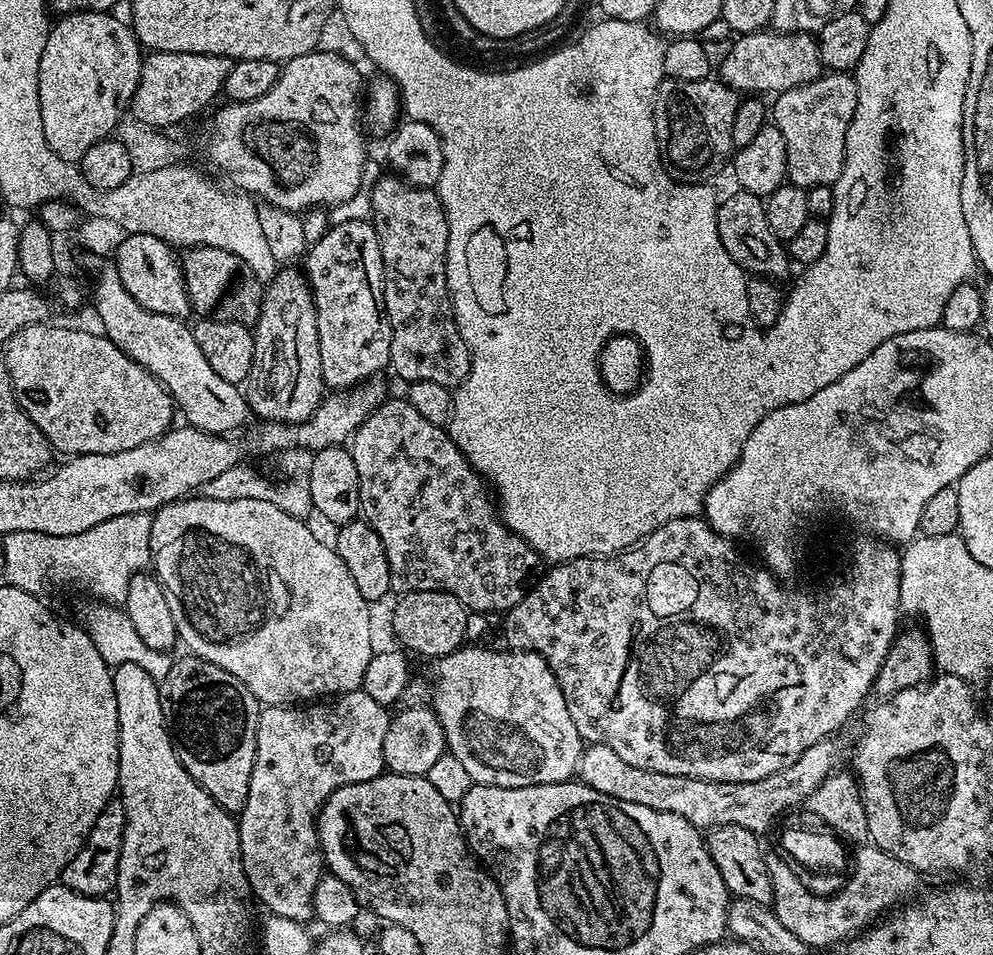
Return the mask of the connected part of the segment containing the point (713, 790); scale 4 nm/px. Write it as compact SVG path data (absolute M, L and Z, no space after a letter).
M819 740L794 766L782 770L758 782L714 782L695 780L678 774L658 774L654 770L642 770L622 762L614 750L605 744L588 744L580 755L578 769L579 783L598 790L598 794L610 794L622 802L634 802L634 806L650 806L650 810L662 810L666 814L678 814L686 818L698 829L711 830L717 824L733 824L757 834L764 831L776 820L776 812L784 812L795 804L803 805L808 796L818 789L828 776L834 772L832 763L836 760L836 748L828 740Z

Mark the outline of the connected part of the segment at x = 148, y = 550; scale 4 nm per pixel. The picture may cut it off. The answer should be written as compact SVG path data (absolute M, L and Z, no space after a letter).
M139 512L133 516L110 518L73 536L12 532L2 540L3 579L13 588L37 594L43 593L43 588L64 588L67 584L73 584L76 588L85 588L90 595L97 596L100 600L116 604L116 608L112 604L84 604L80 608L79 623L94 642L94 646L98 646L102 662L106 662L111 669L126 662L134 662L134 666L142 666L142 670L146 670L150 678L162 681L166 674L170 674L173 657L167 652L159 652L146 646L138 630L134 630L134 622L130 622L123 607L117 606L126 598L126 590L134 573L149 567L152 558L151 529L152 516Z

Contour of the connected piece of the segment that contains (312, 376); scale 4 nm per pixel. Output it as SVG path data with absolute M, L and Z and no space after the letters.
M284 266L277 271L271 280L267 281L264 289L264 301L260 307L260 316L256 319L254 325L254 362L250 366L250 374L242 385L244 398L248 402L251 415L253 417L261 416L259 419L264 422L274 424L300 424L303 420L308 420L316 412L316 408L320 405L320 401L326 395L326 385L322 378L322 354L318 346L318 318L316 317L316 306L312 297L312 287L308 284L307 275L303 271L300 272L296 266Z

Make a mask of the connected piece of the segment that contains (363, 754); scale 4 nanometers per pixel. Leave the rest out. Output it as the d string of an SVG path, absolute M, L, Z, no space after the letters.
M363 690L342 692L323 702L303 706L268 706L261 711L256 731L254 770L250 774L250 794L246 806L238 814L240 853L251 895L261 900L271 915L301 922L313 919L312 899L326 865L316 833L320 808L342 786L354 782L370 782L385 775L382 746L390 712L385 705L374 702Z

